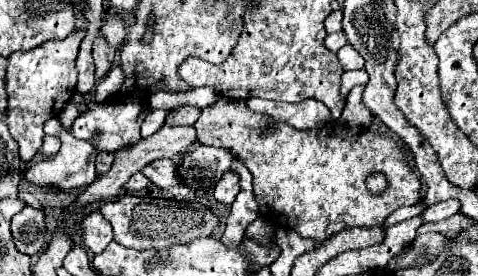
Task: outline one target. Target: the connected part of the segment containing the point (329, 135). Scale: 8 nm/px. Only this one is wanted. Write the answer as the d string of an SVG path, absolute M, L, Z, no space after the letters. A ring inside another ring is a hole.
M221 98L217 104L201 110L199 120L195 122L197 138L203 146L225 148L249 168L253 174L253 194L259 204L259 216L269 224L287 226L287 230L323 242L323 238L351 226L383 226L391 212L401 206L413 206L421 200L421 180L409 168L397 140L385 134L373 134L369 130L357 130L335 122L313 130L297 130L285 122L277 122L275 130L269 132L269 126L271 120L265 114L251 112L245 106L245 100L231 98ZM373 172L385 174L389 182L381 194L371 194L365 186L367 176Z

